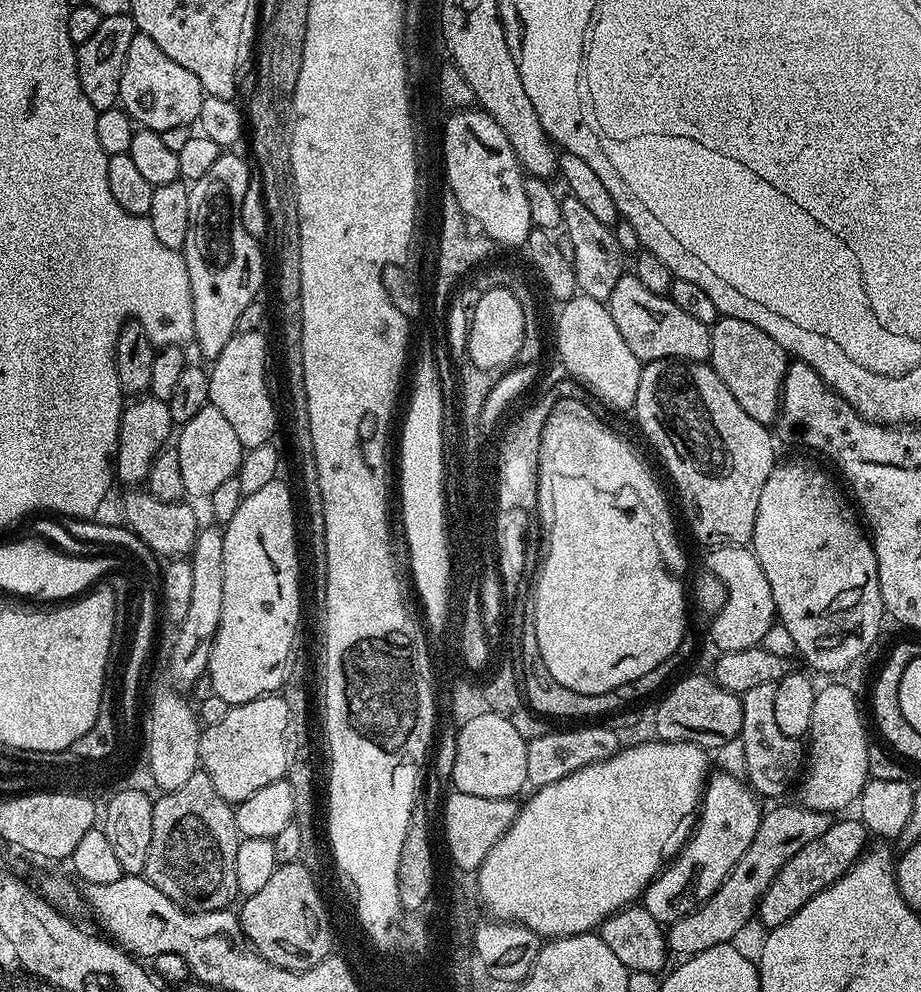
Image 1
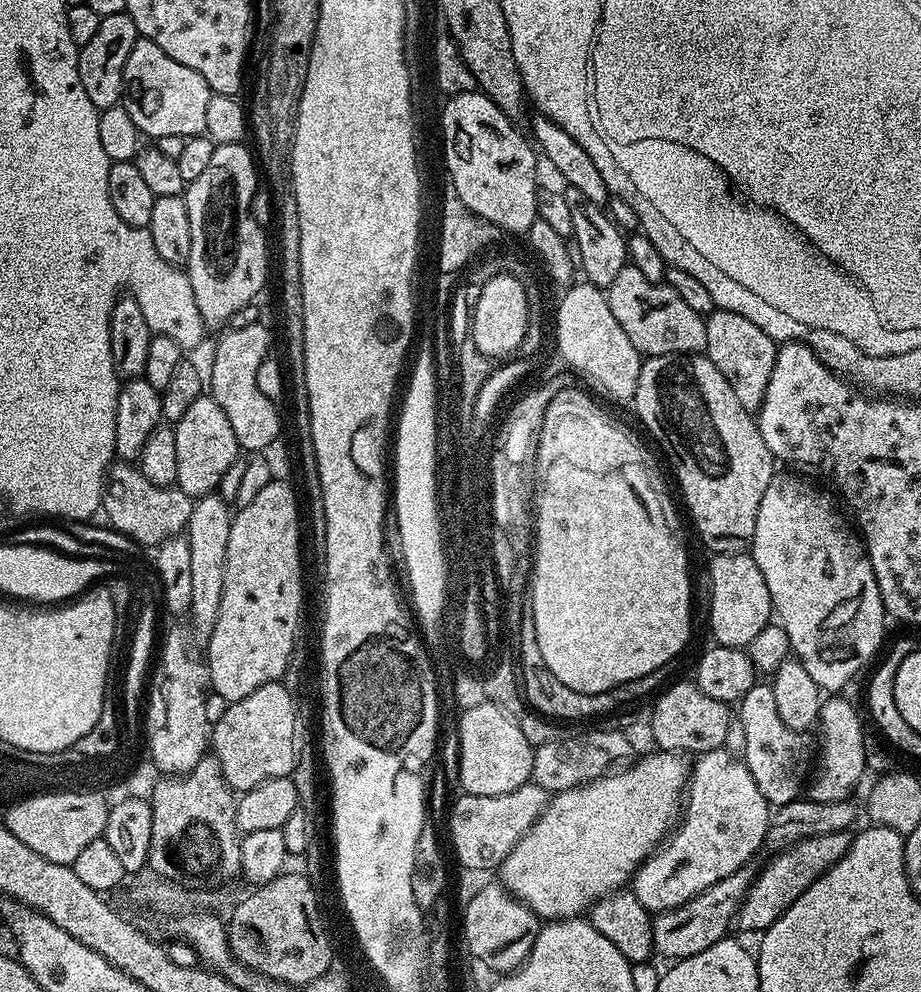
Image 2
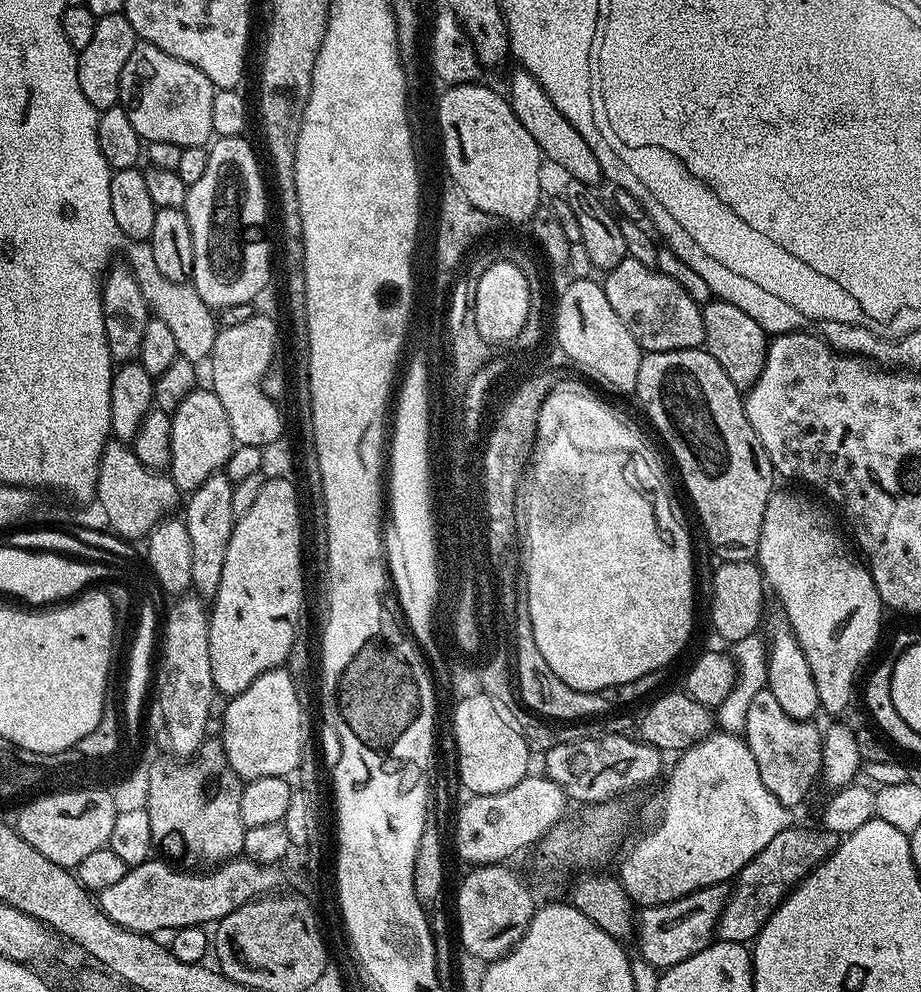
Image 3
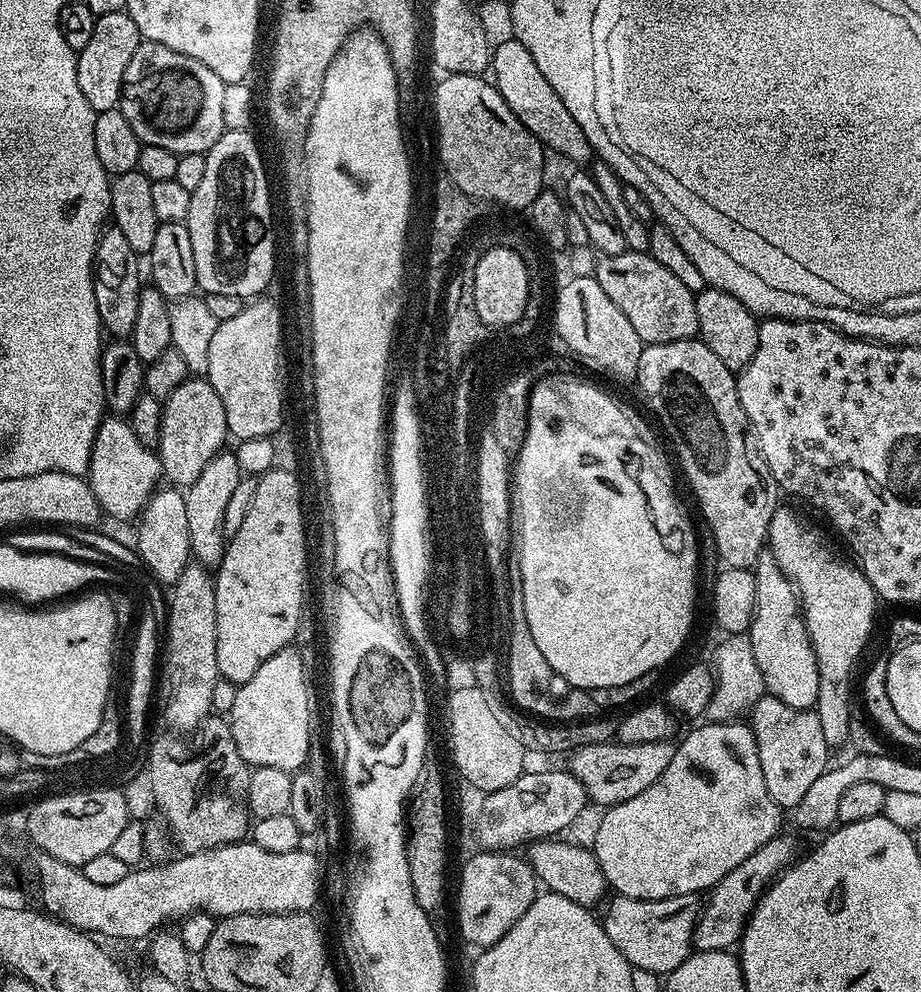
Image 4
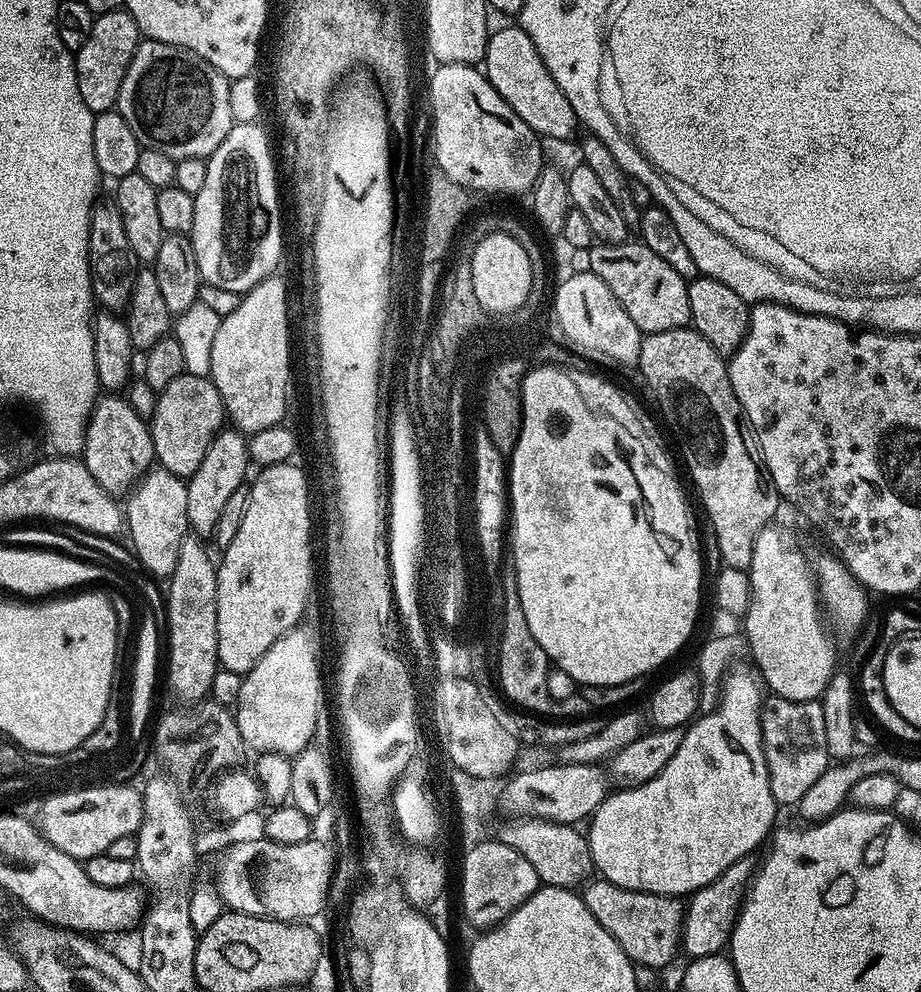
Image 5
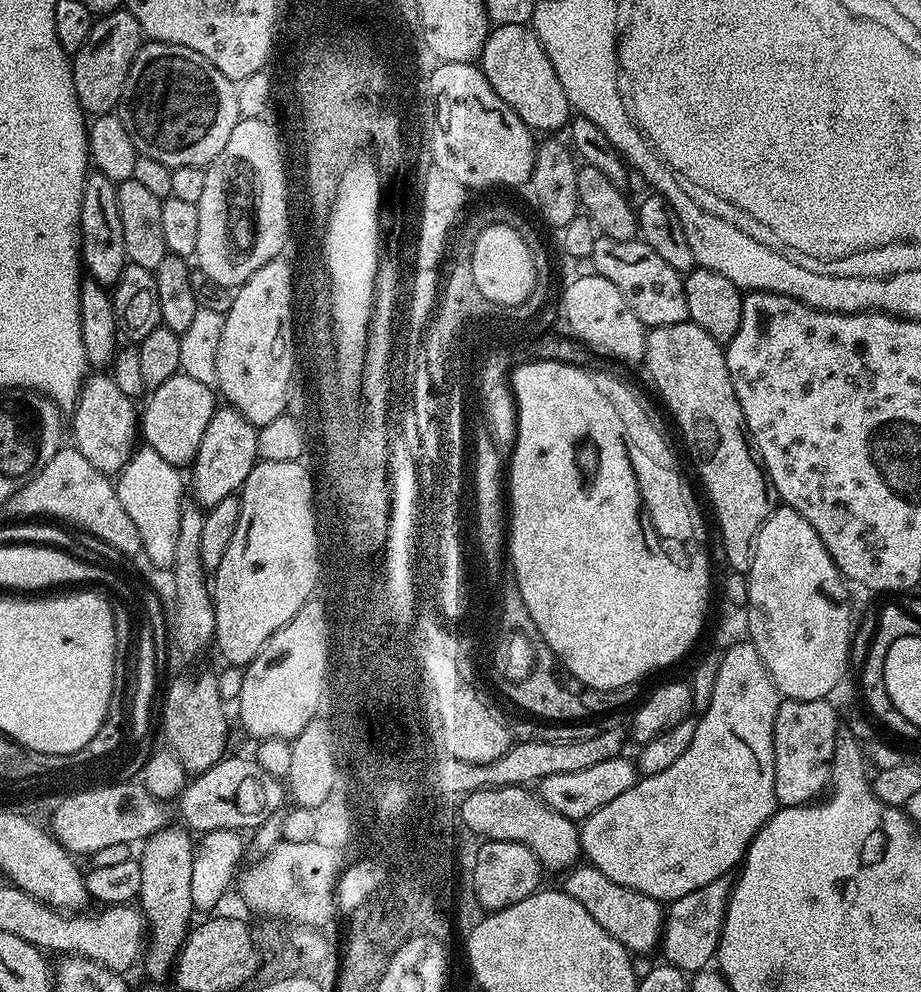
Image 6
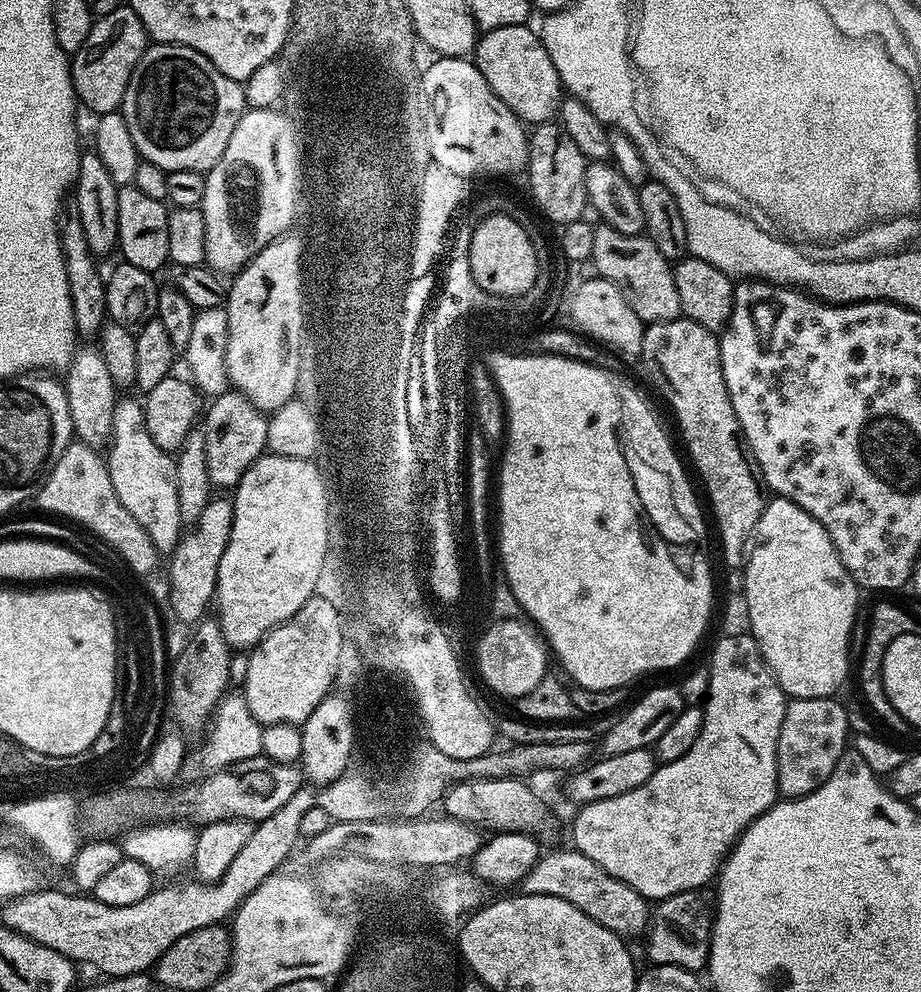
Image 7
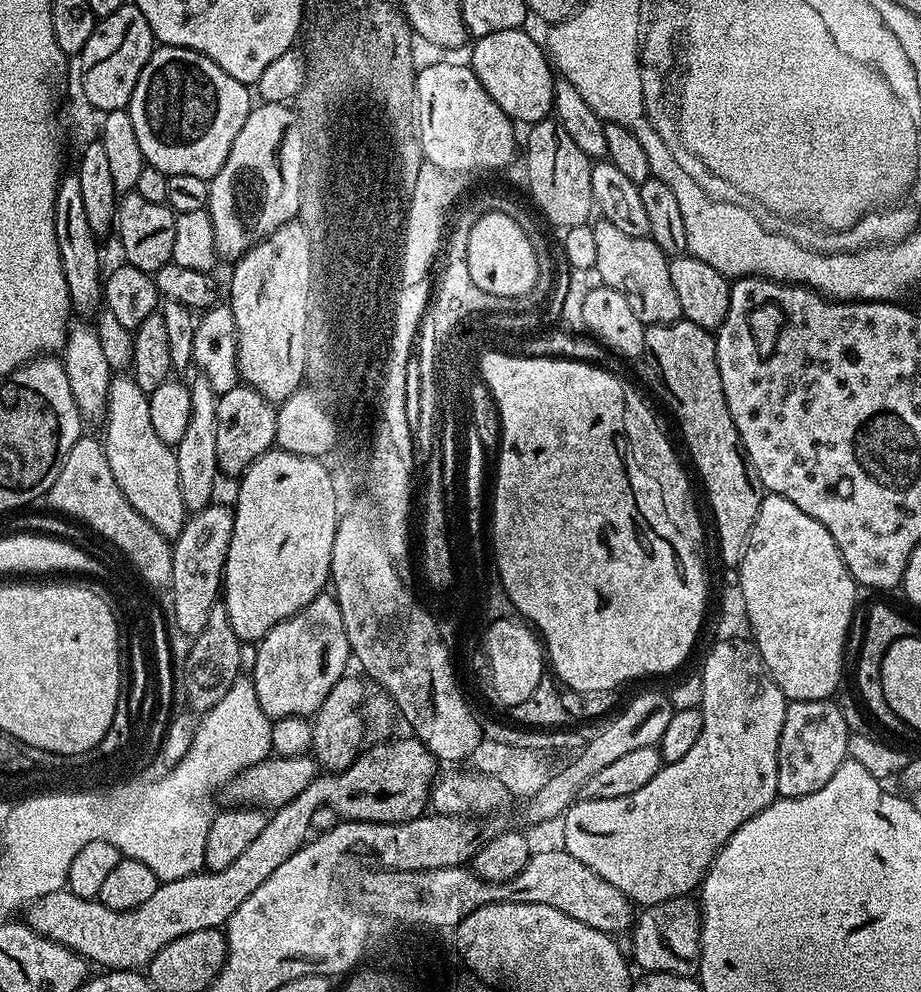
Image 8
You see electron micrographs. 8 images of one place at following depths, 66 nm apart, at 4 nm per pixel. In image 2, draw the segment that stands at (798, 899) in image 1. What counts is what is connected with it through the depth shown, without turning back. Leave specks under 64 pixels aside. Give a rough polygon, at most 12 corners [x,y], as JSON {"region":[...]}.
{"region":[[848,832],[811,836],[758,872],[735,927],[763,934],[848,853]]}

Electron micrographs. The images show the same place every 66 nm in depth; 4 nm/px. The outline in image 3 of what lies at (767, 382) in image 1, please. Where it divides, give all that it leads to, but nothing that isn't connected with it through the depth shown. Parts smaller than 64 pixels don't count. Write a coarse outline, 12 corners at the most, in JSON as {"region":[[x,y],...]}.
{"region":[[731,300],[703,305],[703,347],[747,390],[769,333]]}

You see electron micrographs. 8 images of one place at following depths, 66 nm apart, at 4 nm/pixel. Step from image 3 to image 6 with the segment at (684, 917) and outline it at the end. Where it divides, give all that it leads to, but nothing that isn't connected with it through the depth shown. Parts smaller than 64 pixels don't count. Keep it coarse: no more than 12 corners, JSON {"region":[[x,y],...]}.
{"region":[[587,862],[563,892],[629,953],[660,948],[661,901]]}

